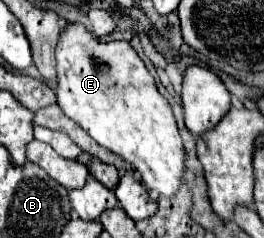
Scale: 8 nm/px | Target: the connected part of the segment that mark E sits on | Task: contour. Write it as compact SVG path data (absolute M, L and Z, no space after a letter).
M79 22L67 24L55 48L57 104L97 144L119 154L141 172L141 182L155 194L173 196L185 174L183 140L171 106L159 94L143 60L125 40L101 42Z

